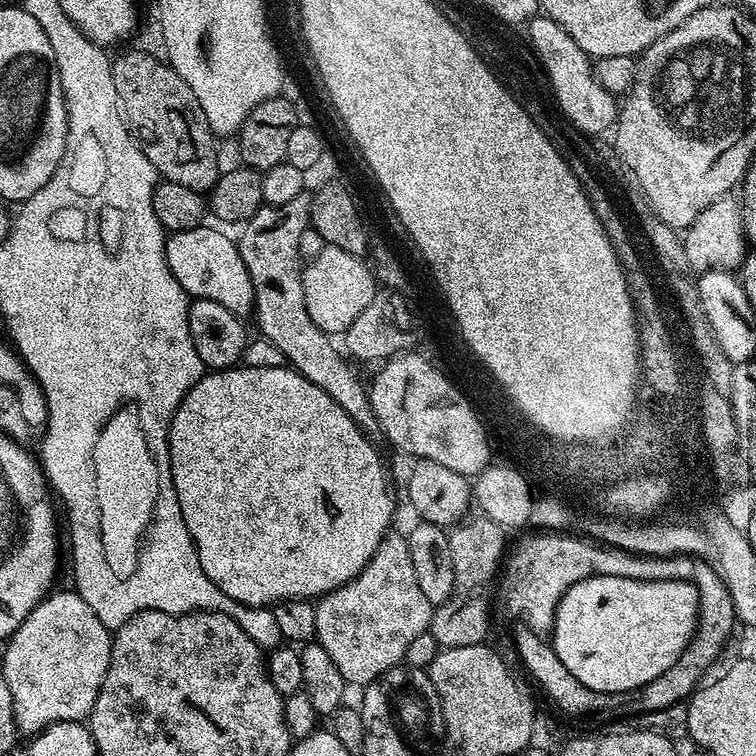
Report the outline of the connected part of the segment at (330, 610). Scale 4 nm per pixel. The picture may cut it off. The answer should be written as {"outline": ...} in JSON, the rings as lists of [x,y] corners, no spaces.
{"outline":[[[403,535],[385,536],[378,546],[374,558],[350,582],[346,582],[333,592],[326,592],[315,601],[316,640],[330,654],[338,674],[349,685],[367,686],[373,680],[397,667],[405,659],[407,647],[414,638],[429,631],[432,626],[434,605],[418,587],[418,577],[414,574],[414,562],[410,562],[410,546]]]}

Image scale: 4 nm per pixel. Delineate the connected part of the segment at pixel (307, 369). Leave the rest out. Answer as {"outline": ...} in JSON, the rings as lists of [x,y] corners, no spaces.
{"outline":[[[305,191],[282,206],[264,204],[247,221],[245,228],[248,229],[244,237],[239,237],[238,243],[242,262],[246,262],[246,270],[250,270],[250,278],[254,282],[254,321],[260,327],[259,335],[276,346],[295,371],[314,382],[314,386],[326,390],[326,394],[330,394],[330,398],[334,398],[334,402],[354,418],[363,432],[376,434],[380,432],[380,423],[372,409],[368,388],[360,385],[351,368],[353,365],[345,359],[339,347],[336,349],[332,345],[333,337],[319,329],[306,310],[298,242],[302,238],[302,230],[310,226],[311,214],[312,196]]]}

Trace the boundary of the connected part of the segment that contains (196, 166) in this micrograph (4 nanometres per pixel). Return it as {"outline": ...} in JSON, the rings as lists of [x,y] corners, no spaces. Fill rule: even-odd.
{"outline":[[[140,50],[115,57],[112,77],[129,131],[157,175],[167,183],[209,193],[222,174],[214,144],[216,136],[186,80],[171,65]]]}

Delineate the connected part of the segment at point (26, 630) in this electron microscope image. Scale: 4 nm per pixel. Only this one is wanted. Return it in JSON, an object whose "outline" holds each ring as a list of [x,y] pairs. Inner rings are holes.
{"outline":[[[75,590],[68,592],[53,591],[44,597],[34,610],[18,626],[13,636],[9,636],[4,648],[4,668],[2,674],[6,678],[6,686],[10,686],[12,709],[16,719],[17,733],[26,734],[31,738],[51,724],[70,722],[71,720],[83,721],[92,715],[92,707],[102,690],[102,682],[110,666],[110,650],[112,649],[113,633],[86,606],[86,602]]]}

